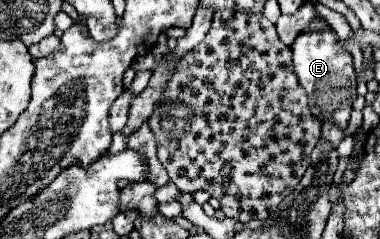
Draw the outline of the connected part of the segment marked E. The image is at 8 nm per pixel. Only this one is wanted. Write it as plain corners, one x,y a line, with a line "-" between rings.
315,22
309,30
299,34
297,40
291,44
291,50
293,50
293,72
307,92
311,114
323,122
333,120
333,124
339,130
347,130
353,102
357,98
357,80
351,54
337,44
335,32
325,22

